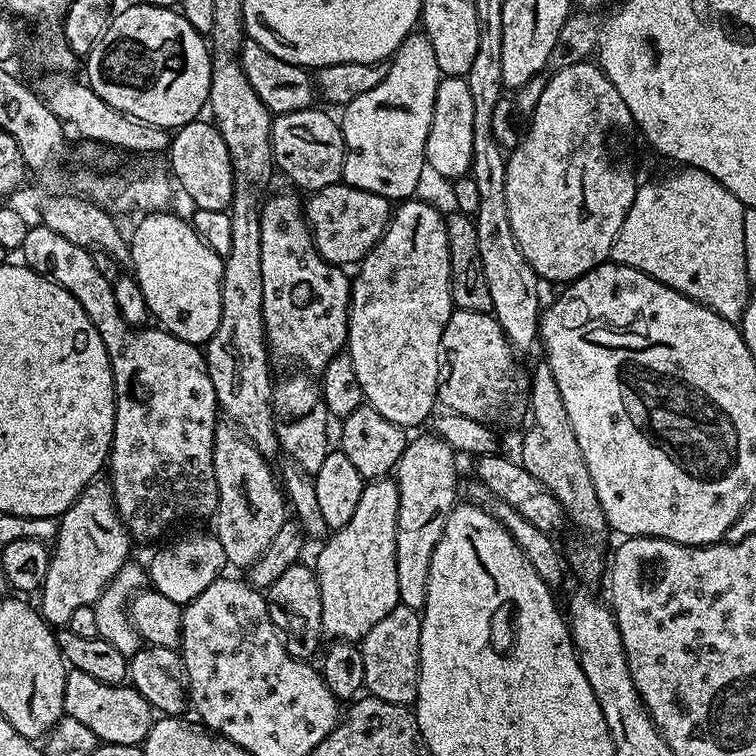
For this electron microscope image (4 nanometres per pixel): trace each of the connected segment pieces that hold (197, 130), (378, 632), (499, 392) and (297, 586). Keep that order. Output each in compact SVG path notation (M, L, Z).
M197 118L175 129L171 137L170 172L175 183L202 210L225 210L232 203L232 159L215 123Z
M400 603L361 640L366 673L364 685L371 695L405 706L415 701L420 681L421 622L417 609Z
M453 311L446 330L442 330L437 401L447 411L475 420L484 420L495 412L516 412L519 408L521 411L530 380L516 369L515 358L512 343L491 312Z
M301 562L290 566L278 577L278 582L266 590L268 613L282 638L282 646L294 658L311 661L316 651L319 653L320 640L325 639L322 626L322 594L318 586L318 578L307 563Z

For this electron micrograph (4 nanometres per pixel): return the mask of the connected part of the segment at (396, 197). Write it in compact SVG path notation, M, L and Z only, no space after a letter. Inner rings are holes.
M413 31L392 53L386 78L382 78L374 90L343 105L344 117L341 115L338 120L344 135L343 183L358 190L370 190L370 194L382 194L393 202L403 202L416 196L418 178L425 164L424 151L434 114L435 91L438 90L441 77L438 58L434 58L434 46L430 46L430 38L423 31Z

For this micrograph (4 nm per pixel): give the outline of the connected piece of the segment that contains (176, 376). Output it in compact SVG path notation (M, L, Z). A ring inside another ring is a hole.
M32 226L29 227L26 242L22 242L19 251L24 255L22 260L27 267L33 268L35 272L40 272L61 284L76 299L78 306L82 306L82 310L86 310L90 322L94 322L94 326L106 346L108 356L112 360L112 377L116 387L116 417L114 418L114 438L112 439L112 451L110 453L110 472L112 468L110 483L112 485L112 497L116 503L116 513L119 514L120 520L127 528L129 537L133 541L156 540L167 530L168 524L174 523L175 520L204 520L207 516L208 519L215 517L216 507L218 506L218 482L214 478L212 459L214 458L214 434L218 423L218 405L214 394L214 382L210 382L205 353L197 345L186 342L175 336L174 333L164 331L159 326L133 326L128 324L126 318L122 318L122 314L118 310L118 302L114 302L112 284L106 282L106 278L102 278L98 266L94 266L92 252L87 247L75 245L68 238L62 238L62 235L56 234L53 230L43 226L37 226L37 228Z

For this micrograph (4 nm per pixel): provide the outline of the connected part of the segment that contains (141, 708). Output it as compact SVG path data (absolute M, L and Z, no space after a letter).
M77 668L71 669L66 678L64 711L70 718L78 718L82 726L94 730L97 741L122 746L143 745L154 719L154 710L135 688L123 683L107 684Z

